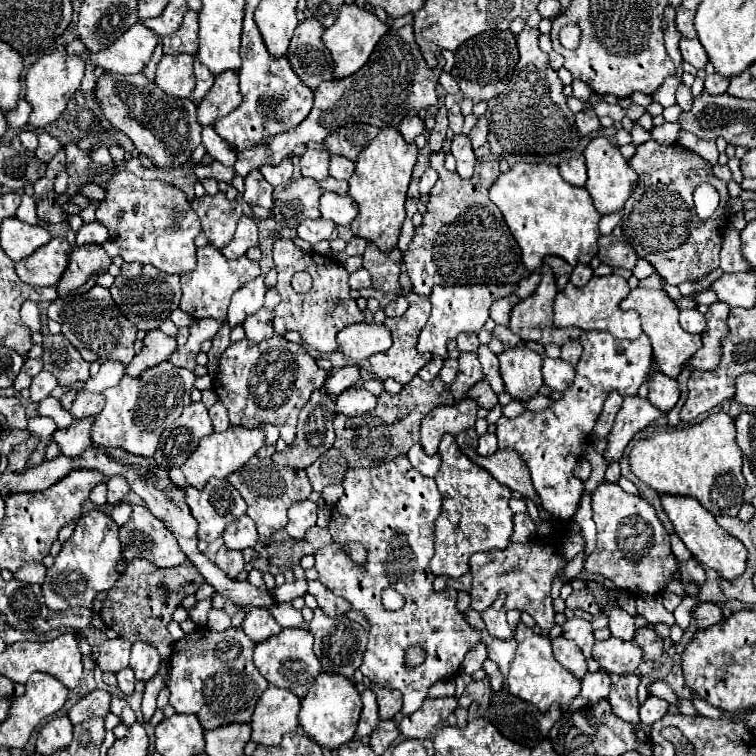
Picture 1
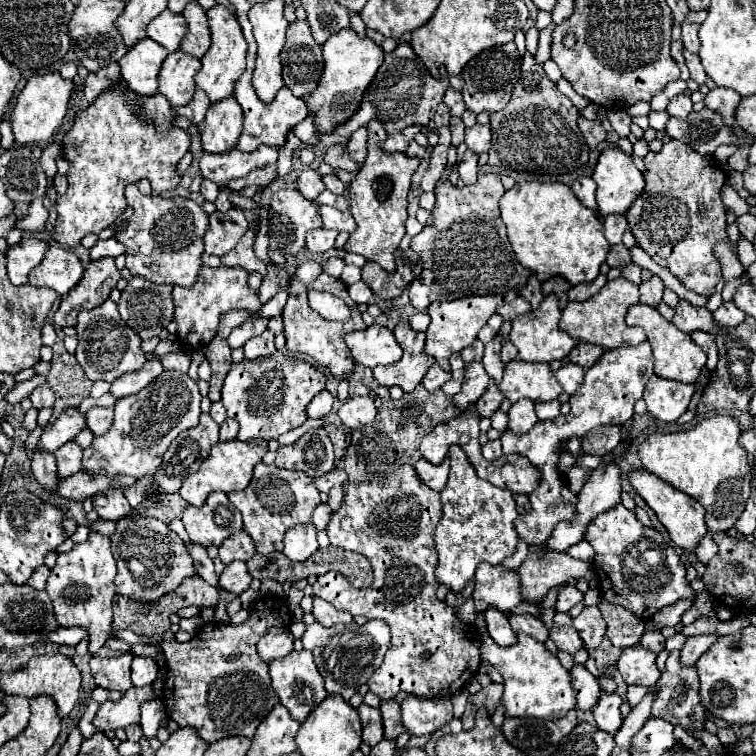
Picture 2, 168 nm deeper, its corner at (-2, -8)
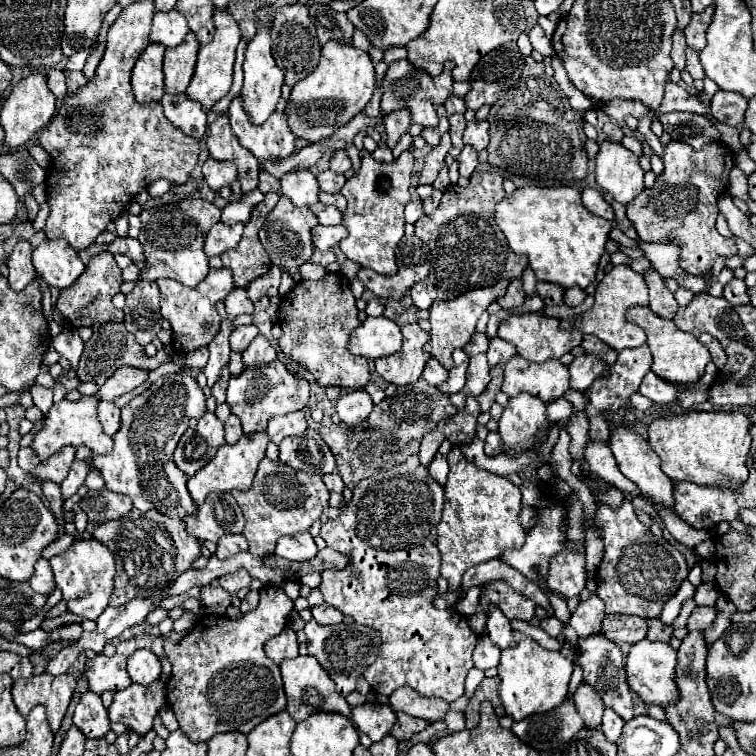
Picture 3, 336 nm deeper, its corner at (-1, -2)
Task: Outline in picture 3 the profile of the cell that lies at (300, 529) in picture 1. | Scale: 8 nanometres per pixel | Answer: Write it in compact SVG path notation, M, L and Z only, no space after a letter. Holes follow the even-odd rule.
M306 531L306 533L298 533L298 535L286 535L286 537L280 537L278 543L276 543L276 555L278 557L284 557L284 559L290 559L290 561L308 561L316 555L316 543L312 539L312 535Z

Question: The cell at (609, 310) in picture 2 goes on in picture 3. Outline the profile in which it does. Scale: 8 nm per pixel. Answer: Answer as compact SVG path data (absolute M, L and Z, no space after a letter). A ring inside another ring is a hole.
M616 265L596 285L594 307L588 309L586 313L574 317L574 319L568 319L568 321L562 319L562 325L572 323L574 329L580 329L582 333L596 335L598 339L602 339L606 345L610 345L616 351L622 351L622 349L628 349L628 347L638 347L638 345L646 343L646 333L644 333L642 327L628 323L626 317L624 317L626 309L634 307L634 305L648 307L648 287L646 287L646 281L644 281L644 277L640 273L632 271L628 265Z

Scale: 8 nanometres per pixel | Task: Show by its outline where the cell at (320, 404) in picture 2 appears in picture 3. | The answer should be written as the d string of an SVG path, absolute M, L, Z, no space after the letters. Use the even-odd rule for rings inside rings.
M298 411L298 413L288 413L282 417L272 417L268 421L268 437L272 443L280 443L284 437L292 437L292 435L300 435L306 431L306 413Z

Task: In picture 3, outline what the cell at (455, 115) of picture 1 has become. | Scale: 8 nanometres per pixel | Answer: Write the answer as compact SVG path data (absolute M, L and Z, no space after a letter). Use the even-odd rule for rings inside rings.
M456 113L456 115L450 115L450 137L452 137L452 147L450 147L450 155L456 159L464 147L462 143L462 131L466 127L466 119L464 115Z

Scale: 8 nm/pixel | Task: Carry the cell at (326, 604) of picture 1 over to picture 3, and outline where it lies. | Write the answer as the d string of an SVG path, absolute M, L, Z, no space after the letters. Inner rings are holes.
M326 603L318 605L318 607L312 607L312 617L320 625L336 625L336 623L340 623L344 619L344 615L338 609L334 609L334 607L326 605Z

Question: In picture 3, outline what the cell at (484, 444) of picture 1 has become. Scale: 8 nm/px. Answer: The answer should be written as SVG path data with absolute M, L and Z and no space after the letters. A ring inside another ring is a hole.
M488 433L484 451L486 451L488 457L494 457L494 455L500 455L502 453L502 443L500 443L500 435L498 433Z

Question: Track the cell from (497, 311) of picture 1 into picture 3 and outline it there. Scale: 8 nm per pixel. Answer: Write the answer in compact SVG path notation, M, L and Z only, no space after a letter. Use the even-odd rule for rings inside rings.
M512 279L510 285L508 285L506 295L500 297L498 303L500 303L502 309L512 309L512 307L520 307L524 303L524 297L526 297L526 293L522 289L522 281L520 279Z

